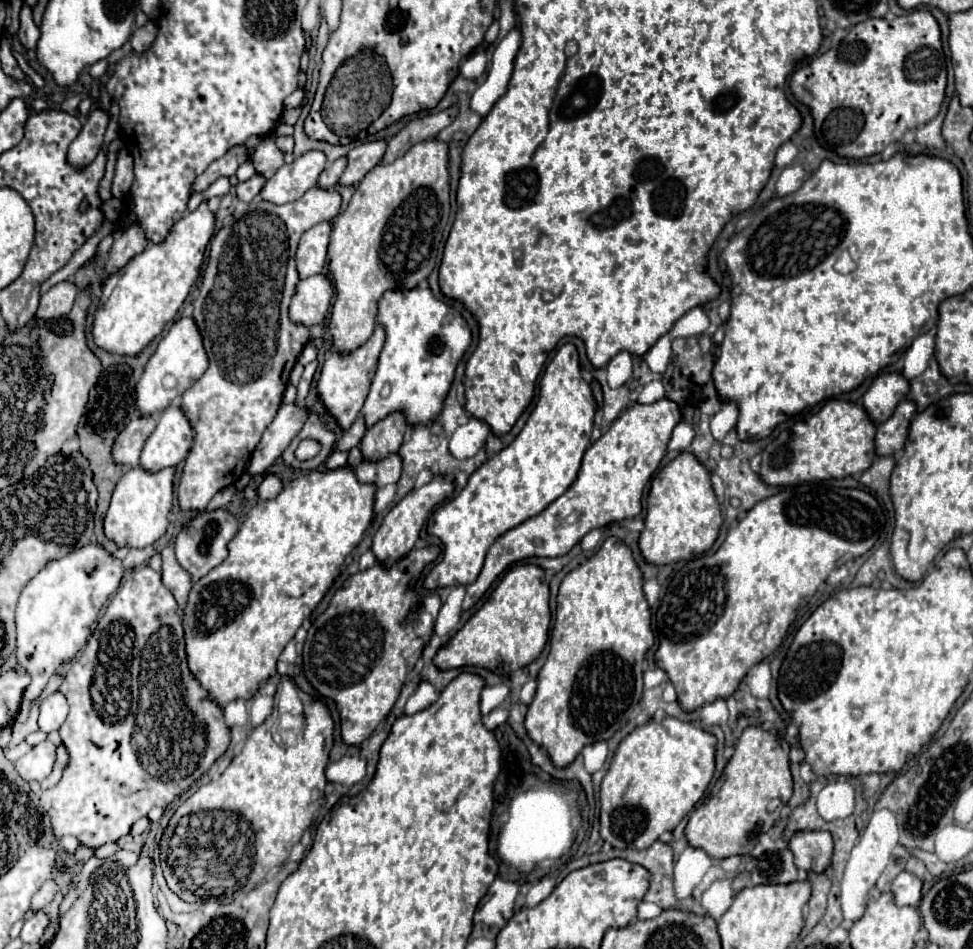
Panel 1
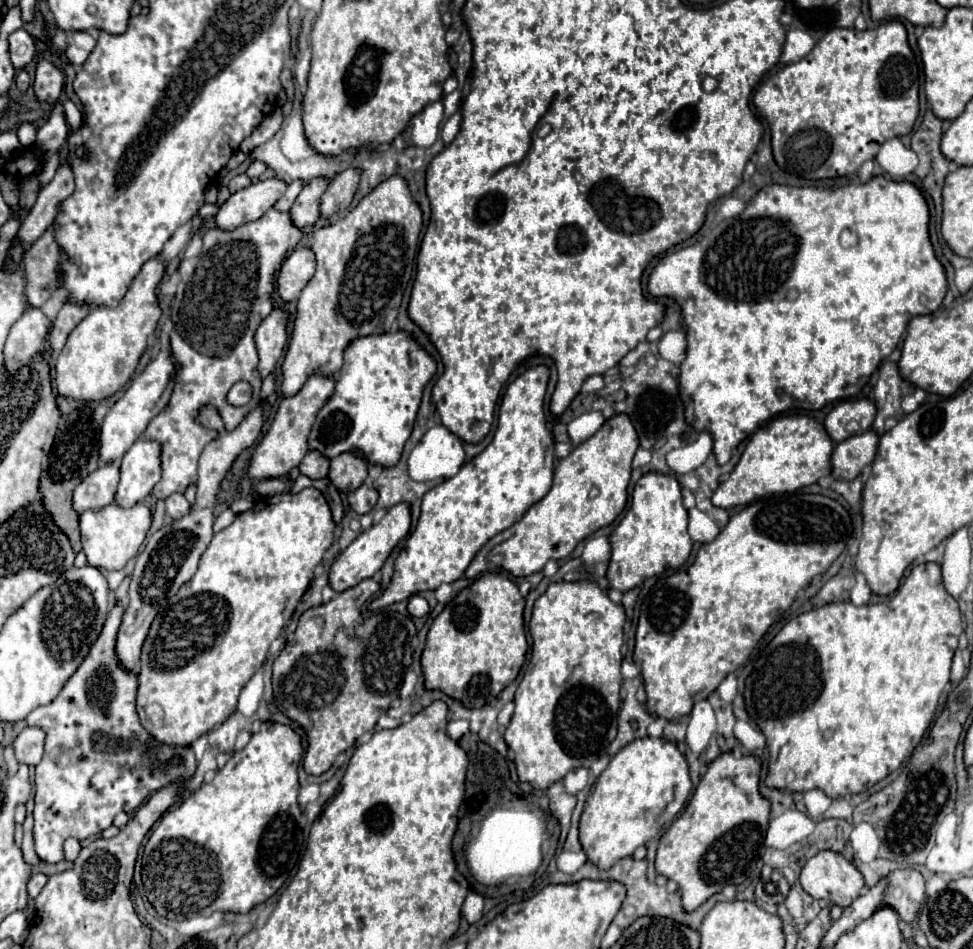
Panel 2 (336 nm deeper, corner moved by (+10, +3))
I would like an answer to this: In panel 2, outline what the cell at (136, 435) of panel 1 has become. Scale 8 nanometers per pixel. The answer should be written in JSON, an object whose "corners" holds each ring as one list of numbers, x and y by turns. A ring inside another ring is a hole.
{"corners":[[116,462,104,464,92,474,88,474,74,490,72,508,76,508,76,514,102,508,104,504,112,504,118,488,118,478,120,470]]}

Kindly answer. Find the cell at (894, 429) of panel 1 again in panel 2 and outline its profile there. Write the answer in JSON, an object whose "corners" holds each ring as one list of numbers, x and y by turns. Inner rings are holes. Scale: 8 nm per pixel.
{"corners":[[872,430,850,436,840,444,834,444,832,478,854,480,866,464,872,464,876,456,876,446,878,446,878,436]]}

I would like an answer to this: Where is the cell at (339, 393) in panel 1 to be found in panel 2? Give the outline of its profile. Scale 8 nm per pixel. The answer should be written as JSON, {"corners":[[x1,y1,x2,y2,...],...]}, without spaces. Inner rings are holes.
{"corners":[[310,376,296,396,280,400,280,406,274,414,274,420,266,436,260,440,260,444,254,448,250,456,250,462,246,466,248,478,252,480,284,478,292,468,296,468,302,462,302,458,308,452,308,434,312,430,312,420,316,420,316,412,326,404,328,396,332,396,332,384,334,384,334,378]]}

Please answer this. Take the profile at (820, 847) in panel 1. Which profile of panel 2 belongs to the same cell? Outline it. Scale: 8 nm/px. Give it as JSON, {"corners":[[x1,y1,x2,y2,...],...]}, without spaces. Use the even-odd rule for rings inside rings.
{"corners":[[818,852,812,856,800,874,802,888,814,898,826,898,832,904,846,908,864,890,864,876,838,852]]}

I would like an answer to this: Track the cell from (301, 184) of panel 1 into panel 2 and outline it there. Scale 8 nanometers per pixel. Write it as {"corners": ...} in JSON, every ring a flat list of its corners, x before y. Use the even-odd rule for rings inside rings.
{"corners":[[278,178,254,182,244,190,234,192,226,204,214,216,214,222,220,230,232,230,240,224,258,220,276,200,286,192,286,184]]}

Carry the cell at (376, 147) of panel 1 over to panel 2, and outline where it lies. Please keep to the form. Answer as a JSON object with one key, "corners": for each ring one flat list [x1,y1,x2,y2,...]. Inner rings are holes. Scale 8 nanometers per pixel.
{"corners":[[316,178,308,186,304,186,304,190,296,198,294,206,290,208,290,220,292,220,292,224,296,224,296,228,304,230,304,228,314,226,314,222,316,222,316,218,320,214,318,212,320,196,324,194,328,184,330,182,324,180,324,178]]}

